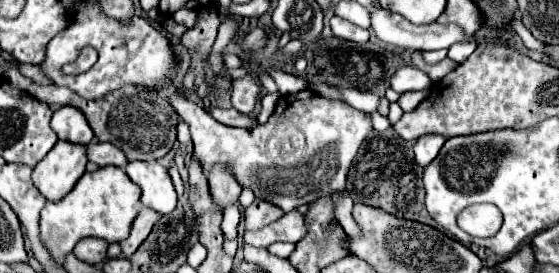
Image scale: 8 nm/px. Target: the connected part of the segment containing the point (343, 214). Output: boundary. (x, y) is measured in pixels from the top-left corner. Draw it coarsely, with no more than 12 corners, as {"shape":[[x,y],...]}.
{"shape":[[342,194],[334,204],[334,216],[348,236],[360,230],[352,218],[352,200]]}

